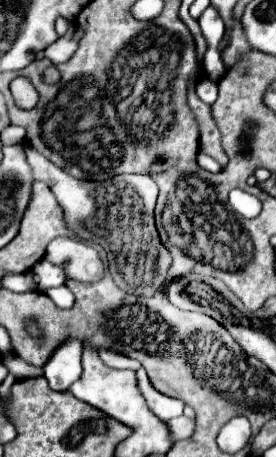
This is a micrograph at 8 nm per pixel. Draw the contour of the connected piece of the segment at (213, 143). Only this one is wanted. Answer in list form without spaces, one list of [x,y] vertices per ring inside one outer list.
[[[200,70],[192,76],[192,80],[188,82],[188,106],[192,108],[194,116],[196,116],[196,122],[198,122],[198,130],[200,130],[200,152],[212,156],[220,166],[226,166],[228,164],[228,158],[222,150],[222,144],[220,144],[220,132],[212,120],[212,114],[210,114],[210,106],[204,104],[198,96],[196,96],[196,78],[198,78]]]

